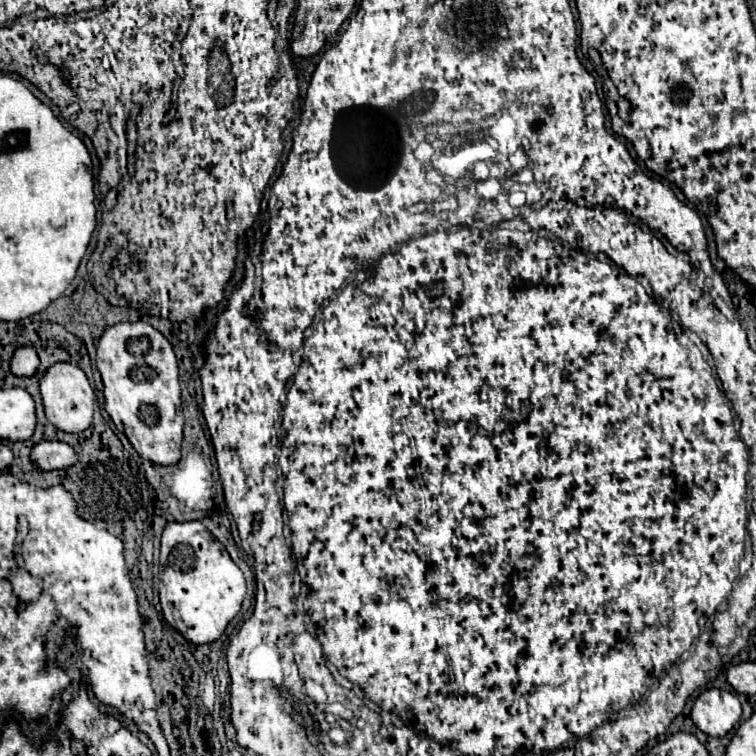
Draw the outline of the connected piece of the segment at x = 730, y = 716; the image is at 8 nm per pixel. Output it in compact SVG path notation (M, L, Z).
M725 690L703 692L693 708L691 720L707 736L725 736L741 718L741 702L735 694Z

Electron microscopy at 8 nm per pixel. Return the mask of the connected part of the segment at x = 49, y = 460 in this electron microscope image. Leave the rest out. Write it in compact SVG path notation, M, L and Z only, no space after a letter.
M41 440L31 450L31 460L39 464L41 470L57 470L69 468L77 462L77 454L73 446L59 440Z

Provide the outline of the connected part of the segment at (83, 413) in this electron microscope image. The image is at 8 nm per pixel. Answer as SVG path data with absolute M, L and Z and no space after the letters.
M67 362L53 364L41 380L41 398L43 398L47 420L51 424L55 424L59 430L63 430L63 432L83 432L85 428L89 428L89 424L93 420L95 392L89 386L89 380L79 366L67 364Z

